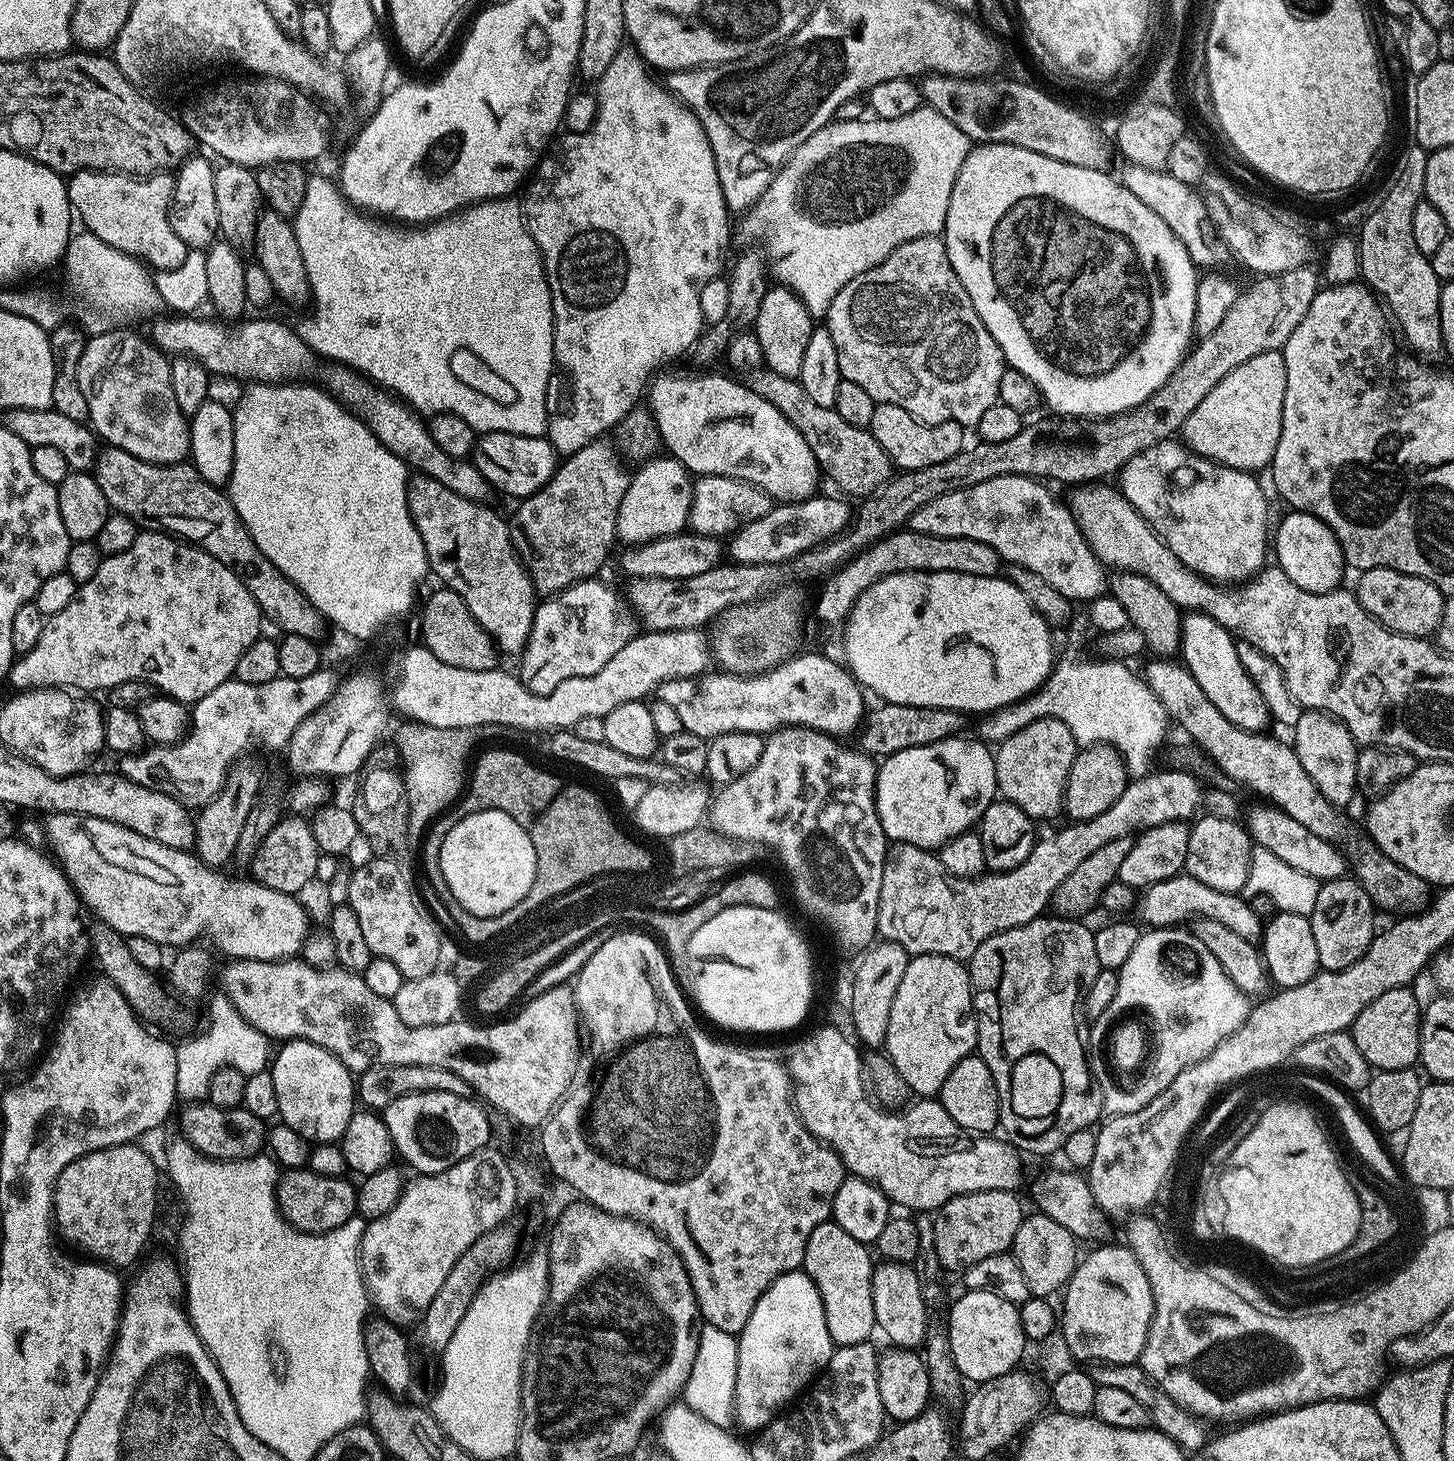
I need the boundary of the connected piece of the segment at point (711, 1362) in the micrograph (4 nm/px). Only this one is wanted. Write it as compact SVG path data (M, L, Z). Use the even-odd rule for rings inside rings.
M705 1323L703 1327L698 1334L696 1357L692 1363L692 1369L682 1389L682 1403L706 1422L728 1426L734 1420L740 1346L733 1333L718 1330L709 1323ZM704 1368L708 1368L708 1380L712 1380L712 1388L700 1388L700 1384L696 1384L696 1380L700 1380L700 1376L704 1376ZM716 1384L720 1384L720 1388L716 1388Z

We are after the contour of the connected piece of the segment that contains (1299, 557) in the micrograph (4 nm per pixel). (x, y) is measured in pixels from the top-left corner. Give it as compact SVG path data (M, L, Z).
M1295 510L1287 513L1289 516L1280 524L1280 529L1274 532L1274 548L1276 544L1275 563L1294 582L1294 586L1302 586L1302 590L1311 592L1335 592L1341 587L1340 579L1346 573L1344 552L1340 548L1338 538L1330 530L1328 524L1323 524L1309 512Z

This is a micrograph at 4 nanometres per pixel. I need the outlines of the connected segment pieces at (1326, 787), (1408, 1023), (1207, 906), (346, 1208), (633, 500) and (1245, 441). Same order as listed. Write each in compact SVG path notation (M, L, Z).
M1304 710L1298 718L1294 735L1296 735L1294 747L1306 774L1310 774L1318 790L1322 790L1322 794L1331 804L1343 805L1343 800L1351 798L1352 788L1357 787L1356 753L1358 745L1348 725L1325 711Z
M1401 986L1394 990L1386 990L1358 1018L1350 1029L1354 1038L1354 1046L1362 1050L1362 1056L1373 1069L1385 1072L1386 1070L1402 1070L1413 1067L1420 1058L1420 1028L1422 1025L1422 1004L1416 1001L1413 989Z
M1179 874L1168 880L1149 884L1144 894L1145 896L1142 896L1144 920L1156 928L1168 928L1171 924L1176 924L1179 920L1190 915L1191 912L1198 912L1206 919L1221 924L1226 931L1233 932L1240 940L1259 941L1263 937L1265 921L1250 908L1244 896L1214 890L1210 886L1198 882L1198 878L1193 876Z
M307 1167L290 1168L276 1181L275 1204L286 1223L299 1232L329 1232L353 1219L356 1212L356 1188L346 1181L334 1176L319 1176Z
M675 458L660 459L647 461L641 467L644 469L629 479L626 494L616 511L616 535L621 541L625 540L628 546L649 544L664 536L677 535L687 523L689 506L692 504L693 481L690 473Z
M1283 351L1252 356L1250 362L1242 362L1242 366L1230 370L1230 374L1226 374L1226 378L1222 378L1222 382L1218 382L1202 402L1198 402L1183 426L1183 435L1188 435L1187 443L1197 456L1207 456L1239 472L1267 469L1282 434L1285 398L1286 362Z

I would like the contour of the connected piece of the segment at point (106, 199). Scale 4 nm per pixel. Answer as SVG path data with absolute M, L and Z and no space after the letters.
M78 172L67 181L72 211L87 231L107 246L135 257L149 269L169 272L188 257L189 247L174 234L168 217L174 180L171 175L157 174L147 178L125 176L118 172Z

